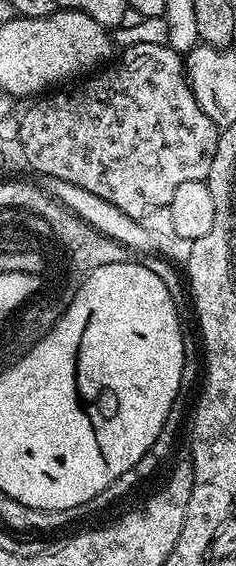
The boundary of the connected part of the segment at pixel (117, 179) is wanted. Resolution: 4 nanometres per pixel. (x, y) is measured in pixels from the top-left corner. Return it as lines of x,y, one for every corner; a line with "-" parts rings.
168,43
131,45
124,48
120,54
108,65
102,66
96,73
90,74
88,78
81,81
86,81
86,83
81,83
78,87
71,88
70,91
54,90
44,97
30,102
33,104
22,113
21,117
19,116
16,142
19,146
21,145
21,151
25,154
26,161
37,170
38,176
50,175
51,177
60,177
63,181
71,181
71,185
79,185
79,189
87,189
87,193
95,193
95,197
103,197
103,201
111,201
111,205
115,205
115,209
123,209
123,213
127,213
131,218
144,220
145,214
152,207
168,208
171,197
175,197
175,192
179,189
179,185
183,185
183,181
208,180
211,173
211,161
215,157
217,148
219,128
211,121
211,117
207,117
207,113
203,113
203,109
199,109
189,88
189,81
185,78
183,55

